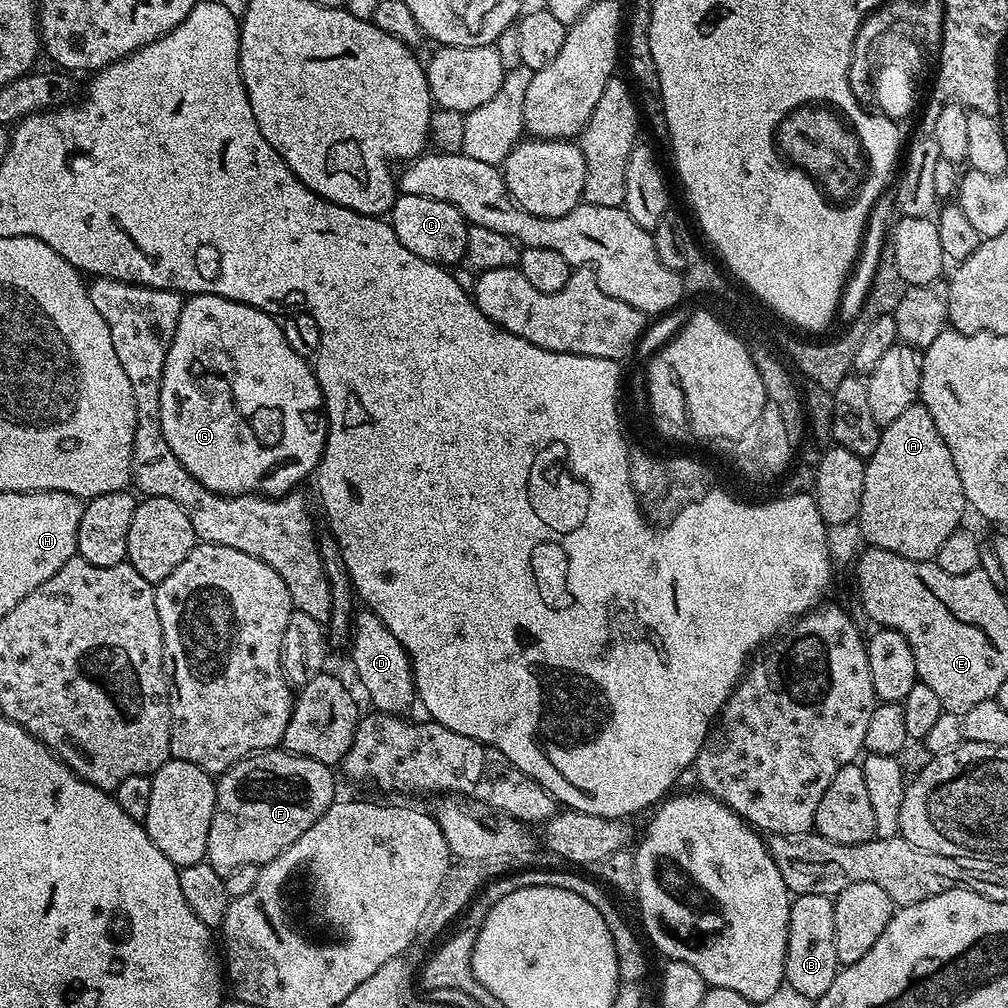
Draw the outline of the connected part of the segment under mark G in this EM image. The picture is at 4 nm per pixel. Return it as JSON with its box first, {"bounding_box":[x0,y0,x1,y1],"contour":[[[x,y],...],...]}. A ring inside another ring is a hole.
{"bounding_box":[160,294,328,498],"contour":[[[192,294],[184,300],[178,318],[178,326],[174,330],[174,338],[170,342],[170,350],[166,354],[166,366],[162,370],[162,390],[160,391],[160,425],[162,434],[166,438],[166,446],[170,446],[170,450],[174,450],[174,458],[178,458],[178,462],[182,462],[182,466],[186,466],[186,470],[190,470],[194,479],[202,482],[202,486],[206,486],[206,490],[217,492],[223,496],[250,496],[253,494],[269,498],[287,496],[293,490],[299,489],[296,487],[308,475],[309,479],[319,469],[320,459],[324,453],[324,443],[328,437],[328,418],[324,413],[324,395],[320,389],[320,383],[316,380],[313,365],[305,357],[294,354],[294,350],[290,350],[290,346],[280,344],[280,340],[272,340],[272,352],[264,352],[264,360],[256,360],[256,376],[268,376],[268,380],[260,380],[260,392],[264,392],[264,396],[252,396],[252,408],[248,408],[248,412],[256,412],[256,404],[260,404],[260,408],[264,408],[264,412],[268,412],[268,416],[212,416],[212,408],[208,408],[208,400],[212,400],[212,368],[216,368],[216,372],[220,372],[220,376],[232,376],[232,380],[236,380],[236,376],[244,376],[244,368],[240,368],[240,364],[236,364],[236,336],[280,336],[282,334],[280,324],[272,320],[275,319],[267,312],[260,312],[257,308],[251,308],[221,296]],[[276,412],[304,412],[304,416],[276,416]]]}

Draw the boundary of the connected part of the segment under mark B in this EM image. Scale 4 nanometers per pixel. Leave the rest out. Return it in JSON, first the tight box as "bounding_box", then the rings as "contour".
{"bounding_box":[784,894,838,1001],"contour":[[[806,894],[793,899],[784,959],[787,984],[816,1001],[834,982],[838,971],[838,954],[834,950],[834,900],[822,894]]]}

